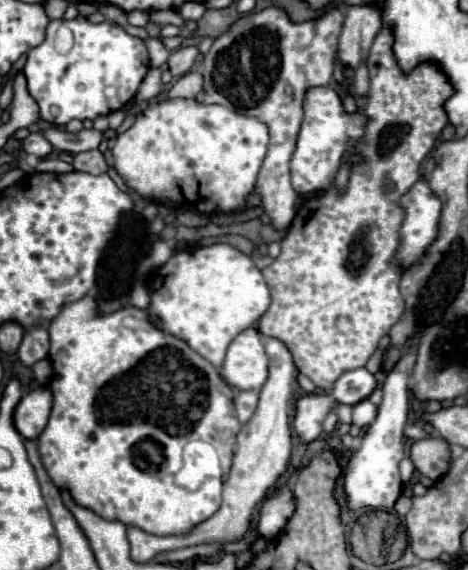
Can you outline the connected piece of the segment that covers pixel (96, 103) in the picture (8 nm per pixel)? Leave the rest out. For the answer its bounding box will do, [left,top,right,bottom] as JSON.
[24,16,150,126]

